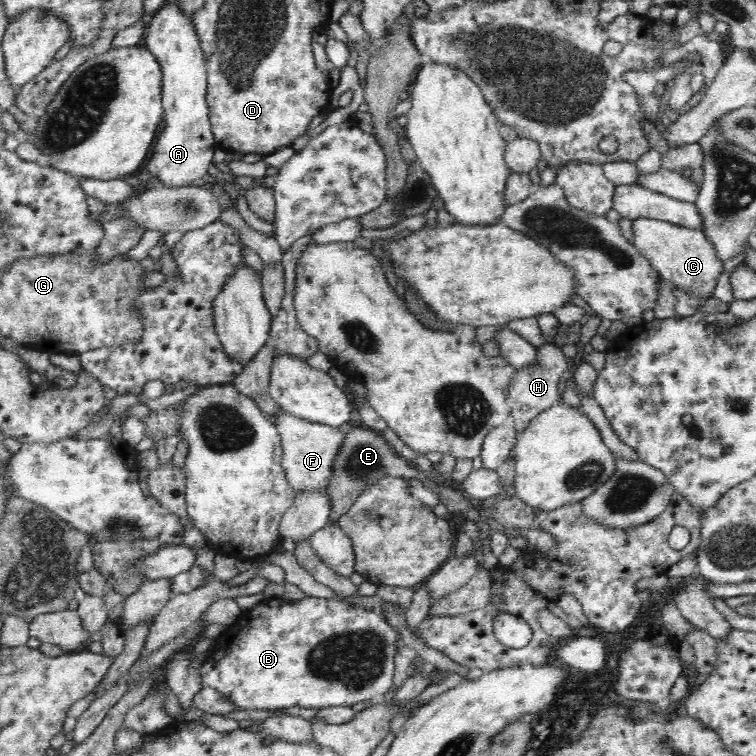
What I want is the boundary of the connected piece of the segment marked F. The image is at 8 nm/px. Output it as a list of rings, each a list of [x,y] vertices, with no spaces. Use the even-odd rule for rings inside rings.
[[[277,402],[276,407],[276,414],[273,416],[282,443],[280,465],[286,473],[288,485],[294,489],[296,495],[306,491],[326,491],[333,477],[334,461],[346,440],[346,433],[340,432],[336,426],[298,418],[284,411]]]

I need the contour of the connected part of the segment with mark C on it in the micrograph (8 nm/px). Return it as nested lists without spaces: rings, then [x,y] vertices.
[[[637,218],[631,227],[632,243],[636,245],[641,255],[651,262],[653,272],[698,302],[706,302],[713,297],[712,293],[722,275],[724,262],[702,228],[686,228],[653,218]]]

